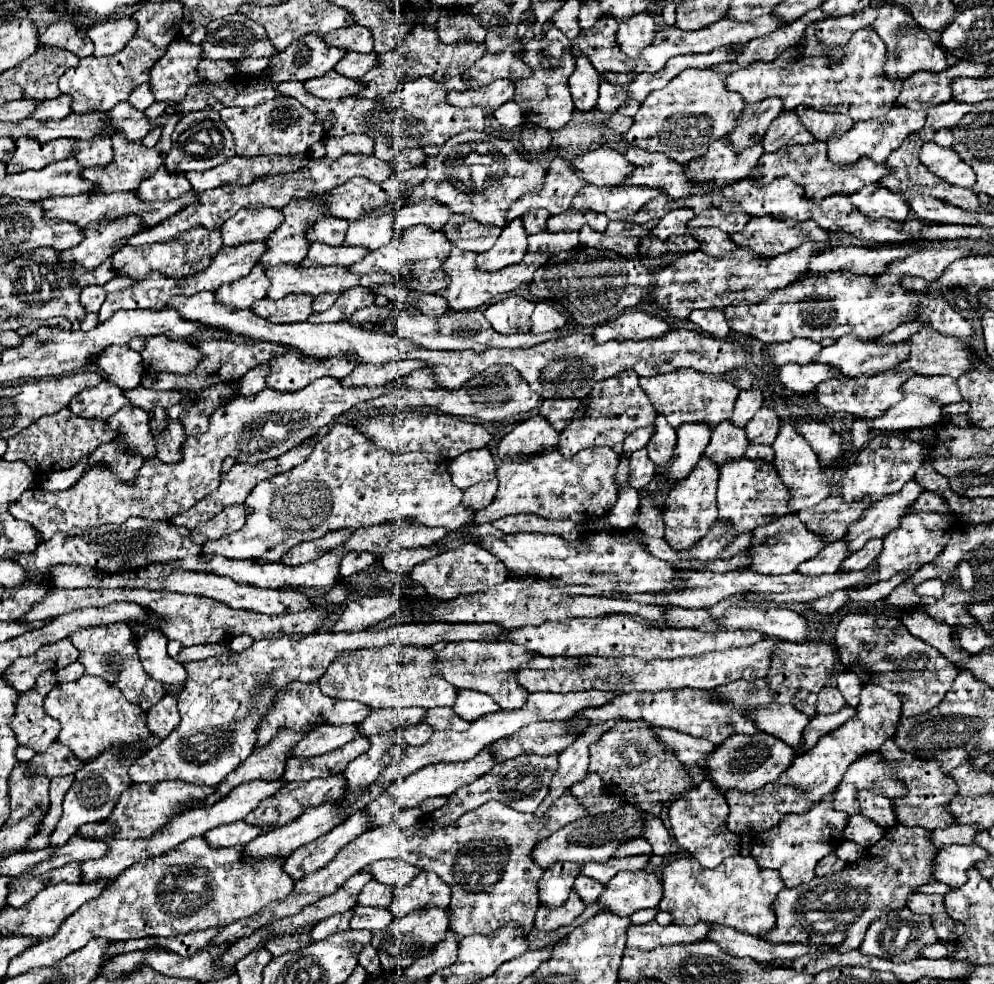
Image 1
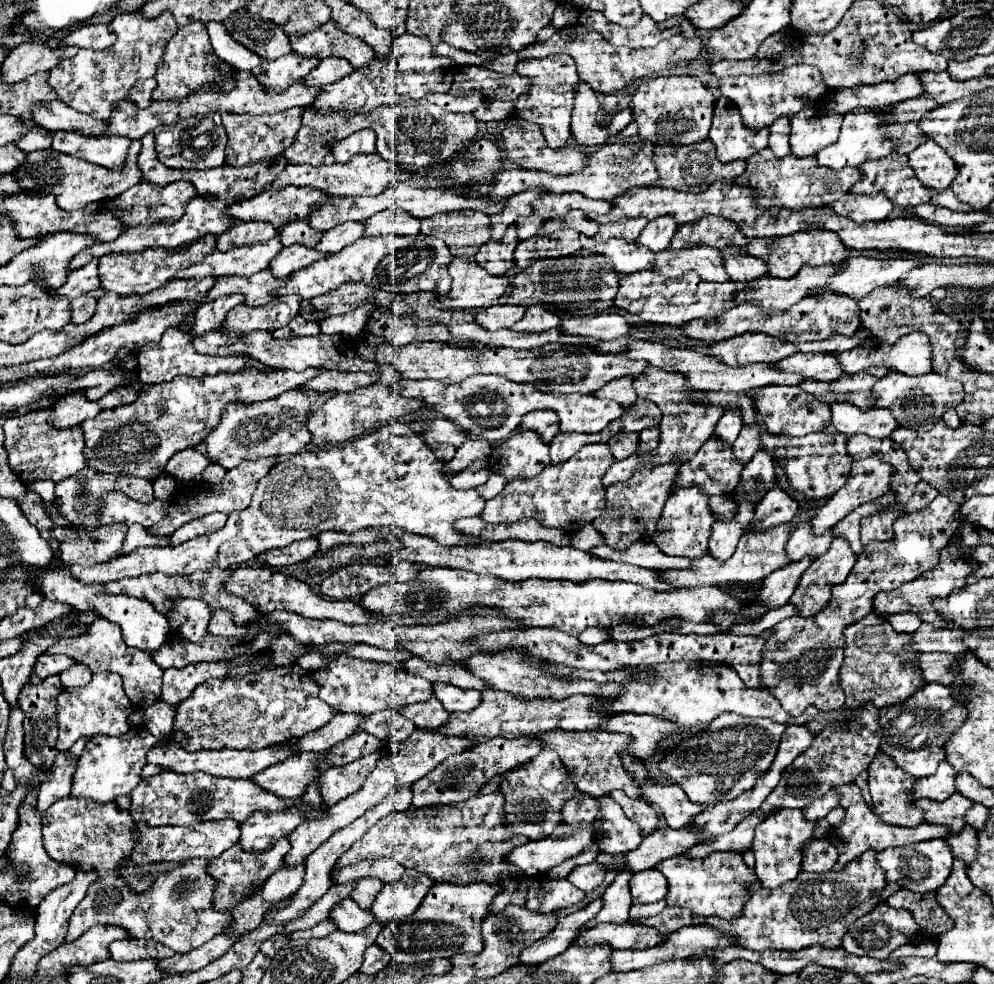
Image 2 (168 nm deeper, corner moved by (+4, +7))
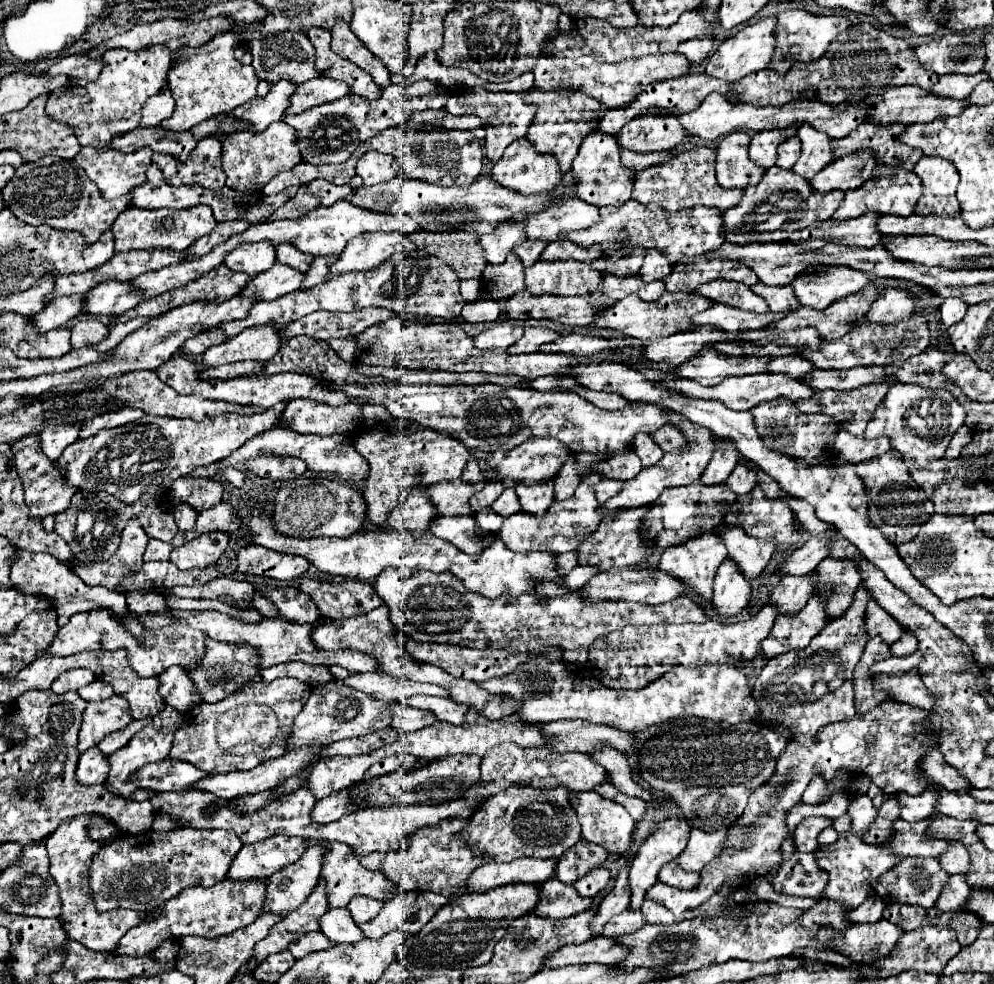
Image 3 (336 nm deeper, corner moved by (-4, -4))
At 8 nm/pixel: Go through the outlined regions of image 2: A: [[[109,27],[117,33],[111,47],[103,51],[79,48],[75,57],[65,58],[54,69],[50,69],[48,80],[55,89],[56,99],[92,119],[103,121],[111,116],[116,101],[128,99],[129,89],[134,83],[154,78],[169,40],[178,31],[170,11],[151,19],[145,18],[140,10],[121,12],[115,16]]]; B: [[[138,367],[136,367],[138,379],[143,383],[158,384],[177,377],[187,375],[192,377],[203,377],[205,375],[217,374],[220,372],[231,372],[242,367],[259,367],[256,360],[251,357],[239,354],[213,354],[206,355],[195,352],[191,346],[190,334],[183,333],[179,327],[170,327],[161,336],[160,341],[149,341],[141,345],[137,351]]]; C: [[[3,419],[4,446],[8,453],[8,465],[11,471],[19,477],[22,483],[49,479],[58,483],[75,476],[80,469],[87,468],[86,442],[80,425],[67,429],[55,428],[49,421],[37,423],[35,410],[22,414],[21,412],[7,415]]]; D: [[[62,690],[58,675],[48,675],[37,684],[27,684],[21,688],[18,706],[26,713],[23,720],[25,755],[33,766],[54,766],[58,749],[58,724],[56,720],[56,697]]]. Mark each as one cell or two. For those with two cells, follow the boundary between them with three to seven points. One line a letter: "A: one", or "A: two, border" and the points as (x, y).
A: one
B: one
C: one
D: one

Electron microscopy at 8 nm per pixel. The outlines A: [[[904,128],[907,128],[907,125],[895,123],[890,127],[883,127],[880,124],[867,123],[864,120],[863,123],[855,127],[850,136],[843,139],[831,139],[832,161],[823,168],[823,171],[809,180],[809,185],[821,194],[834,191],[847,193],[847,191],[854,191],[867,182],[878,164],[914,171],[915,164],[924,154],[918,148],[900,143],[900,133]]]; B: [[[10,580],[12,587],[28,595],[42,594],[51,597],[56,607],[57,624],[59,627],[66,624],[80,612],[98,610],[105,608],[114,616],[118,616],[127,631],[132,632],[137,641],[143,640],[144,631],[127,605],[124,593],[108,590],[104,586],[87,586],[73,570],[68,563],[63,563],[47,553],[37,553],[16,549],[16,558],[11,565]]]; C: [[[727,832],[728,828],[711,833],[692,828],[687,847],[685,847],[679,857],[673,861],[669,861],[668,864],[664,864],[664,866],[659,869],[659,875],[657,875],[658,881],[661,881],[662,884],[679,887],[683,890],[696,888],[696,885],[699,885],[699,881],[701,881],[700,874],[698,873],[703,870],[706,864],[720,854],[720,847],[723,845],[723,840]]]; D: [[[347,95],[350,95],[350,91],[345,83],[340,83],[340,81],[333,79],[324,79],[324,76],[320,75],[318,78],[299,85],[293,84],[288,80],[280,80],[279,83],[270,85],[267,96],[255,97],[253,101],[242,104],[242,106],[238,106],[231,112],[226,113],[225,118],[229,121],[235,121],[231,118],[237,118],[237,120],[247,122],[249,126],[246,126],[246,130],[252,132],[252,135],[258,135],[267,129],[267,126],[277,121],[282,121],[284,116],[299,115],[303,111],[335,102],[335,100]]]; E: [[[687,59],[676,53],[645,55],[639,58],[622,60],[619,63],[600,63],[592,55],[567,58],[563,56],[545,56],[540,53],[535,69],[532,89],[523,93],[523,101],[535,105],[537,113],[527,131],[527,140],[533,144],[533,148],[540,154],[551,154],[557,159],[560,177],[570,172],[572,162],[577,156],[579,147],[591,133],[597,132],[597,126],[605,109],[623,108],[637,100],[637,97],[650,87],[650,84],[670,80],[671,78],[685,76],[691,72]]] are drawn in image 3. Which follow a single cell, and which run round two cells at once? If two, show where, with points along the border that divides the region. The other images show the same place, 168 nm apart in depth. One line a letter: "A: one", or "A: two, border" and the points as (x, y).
A: two, border (832, 161), (868, 149), (878, 163)
B: one
C: two, border (672, 861), (688, 871), (695, 871), (697, 873)
D: two, border (298, 85), (289, 96), (284, 115)
E: two, border (532, 89), (563, 90), (567, 93), (582, 90), (587, 95), (594, 97), (603, 108)

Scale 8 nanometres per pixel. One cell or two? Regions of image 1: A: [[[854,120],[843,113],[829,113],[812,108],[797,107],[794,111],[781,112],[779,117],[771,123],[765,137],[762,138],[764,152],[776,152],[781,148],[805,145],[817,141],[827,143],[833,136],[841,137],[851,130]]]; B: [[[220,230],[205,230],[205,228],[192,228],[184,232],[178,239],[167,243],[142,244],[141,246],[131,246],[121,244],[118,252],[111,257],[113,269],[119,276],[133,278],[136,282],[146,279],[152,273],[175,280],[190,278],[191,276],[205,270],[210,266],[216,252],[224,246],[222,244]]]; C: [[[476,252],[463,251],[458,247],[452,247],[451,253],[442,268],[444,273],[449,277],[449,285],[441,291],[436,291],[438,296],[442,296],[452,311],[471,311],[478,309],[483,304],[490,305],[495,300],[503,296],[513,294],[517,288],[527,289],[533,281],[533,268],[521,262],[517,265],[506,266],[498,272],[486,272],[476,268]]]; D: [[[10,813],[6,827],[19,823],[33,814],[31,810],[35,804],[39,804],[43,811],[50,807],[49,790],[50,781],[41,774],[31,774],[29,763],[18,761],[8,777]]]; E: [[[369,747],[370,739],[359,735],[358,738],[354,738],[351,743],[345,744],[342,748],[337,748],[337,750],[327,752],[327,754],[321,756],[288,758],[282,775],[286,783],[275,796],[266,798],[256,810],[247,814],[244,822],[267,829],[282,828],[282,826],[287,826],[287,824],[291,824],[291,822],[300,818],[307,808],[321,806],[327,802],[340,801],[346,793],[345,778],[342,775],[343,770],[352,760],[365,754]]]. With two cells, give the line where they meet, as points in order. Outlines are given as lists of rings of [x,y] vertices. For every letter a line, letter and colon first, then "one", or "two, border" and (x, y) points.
A: two, border (794, 111), (802, 125), (817, 140)
B: one
C: one
D: one
E: two, border (341, 774), (334, 773), (325, 777), (301, 781), (286, 781)

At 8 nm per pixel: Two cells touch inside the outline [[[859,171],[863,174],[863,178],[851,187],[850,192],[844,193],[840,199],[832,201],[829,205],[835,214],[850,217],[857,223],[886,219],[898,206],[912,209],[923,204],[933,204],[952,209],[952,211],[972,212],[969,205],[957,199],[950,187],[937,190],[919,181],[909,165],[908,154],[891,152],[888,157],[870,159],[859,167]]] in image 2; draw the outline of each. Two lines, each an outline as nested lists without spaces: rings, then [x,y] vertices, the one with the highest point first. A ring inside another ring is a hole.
[[[891,152],[888,157],[870,159],[859,167],[859,171],[863,174],[863,178],[851,187],[850,193],[873,195],[883,192],[885,196],[891,199],[895,207],[900,206],[907,209],[912,209],[915,208],[915,206],[923,204],[933,204],[952,209],[952,211],[972,212],[972,208],[969,205],[957,199],[957,196],[950,187],[944,190],[937,190],[919,181],[909,165],[908,154]]]
[[[883,192],[873,195],[844,193],[840,199],[832,201],[829,207],[835,214],[850,217],[857,223],[886,219],[895,211],[894,203]]]

